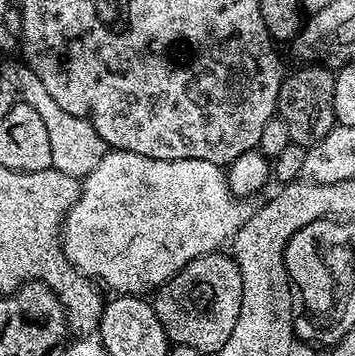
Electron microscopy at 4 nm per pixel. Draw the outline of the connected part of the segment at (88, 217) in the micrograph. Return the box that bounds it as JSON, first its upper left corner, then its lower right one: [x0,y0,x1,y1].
[62,150,251,296]

